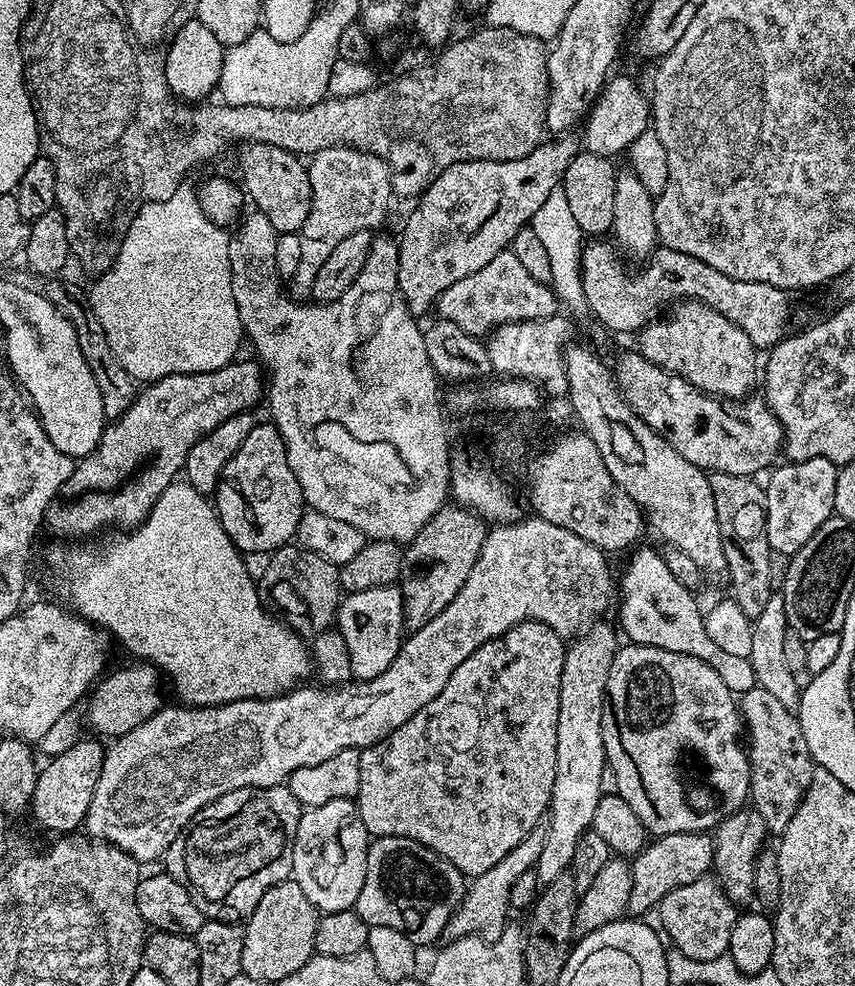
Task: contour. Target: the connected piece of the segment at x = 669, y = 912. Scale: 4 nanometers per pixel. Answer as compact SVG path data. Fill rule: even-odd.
M705 878L686 882L686 886L670 890L670 894L662 898L658 907L662 914L664 936L670 944L672 939L671 947L675 951L686 954L686 958L694 958L698 962L710 962L727 953L730 946L730 930L734 930L738 908L715 879Z

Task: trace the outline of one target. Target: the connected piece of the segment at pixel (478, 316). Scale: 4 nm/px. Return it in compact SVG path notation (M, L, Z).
M505 250L490 258L482 270L474 270L470 278L454 282L454 286L450 286L450 290L443 292L436 300L434 308L439 319L454 322L470 335L484 338L499 324L545 320L555 316L561 311L562 305L549 285L538 282L538 278L534 278L522 266L522 262L514 258L512 251Z

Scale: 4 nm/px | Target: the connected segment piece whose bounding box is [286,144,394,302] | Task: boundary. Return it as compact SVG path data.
M335 144L321 152L315 152L307 161L312 201L305 224L298 233L302 242L302 258L298 270L286 284L287 295L297 302L304 302L314 290L314 277L322 262L330 258L330 253L350 234L358 234L375 229L375 224L384 220L388 203L394 200L392 174L382 158L365 152L363 148L349 148L345 144Z

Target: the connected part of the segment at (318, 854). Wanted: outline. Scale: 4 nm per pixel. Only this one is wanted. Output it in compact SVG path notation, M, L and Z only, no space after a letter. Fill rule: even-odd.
M335 799L303 811L297 819L291 877L298 882L302 894L322 914L353 909L362 892L370 837L360 814L354 811L352 800Z

